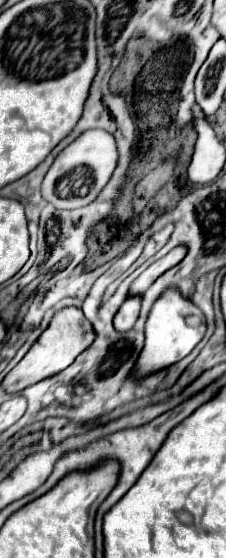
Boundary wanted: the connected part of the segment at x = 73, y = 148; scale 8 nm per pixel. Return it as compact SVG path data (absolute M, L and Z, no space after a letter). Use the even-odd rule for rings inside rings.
M91 129L91 131L85 131L81 137L77 137L71 145L67 145L55 159L55 163L51 165L51 169L47 171L45 179L43 179L43 185L41 185L41 195L45 201L53 203L57 209L75 209L75 207L85 207L89 205L91 201L95 201L95 197L101 193L101 189L107 185L107 181L111 179L113 171L115 171L115 165L117 165L117 145L115 145L115 137L111 137L111 133L103 131L103 129ZM77 167L85 167L89 169L89 177L91 181L83 181L81 183L81 193L69 193L69 195L59 195L55 193L57 191L57 185L61 183L63 177L67 177L69 173L73 173Z

